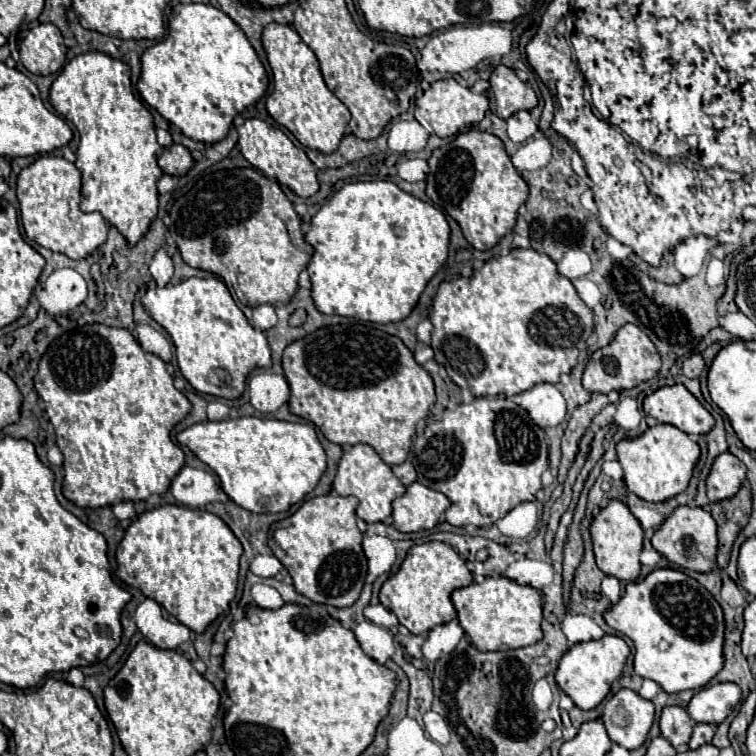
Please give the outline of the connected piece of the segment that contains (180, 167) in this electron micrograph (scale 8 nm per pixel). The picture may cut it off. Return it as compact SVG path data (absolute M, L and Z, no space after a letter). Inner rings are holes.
M171 144L159 156L161 170L165 174L171 174L171 176L183 176L193 166L193 162L195 160L193 160L191 152L185 146L181 146L181 144Z

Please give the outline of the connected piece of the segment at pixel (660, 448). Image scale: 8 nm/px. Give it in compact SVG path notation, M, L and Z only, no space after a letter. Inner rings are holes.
M657 424L649 428L643 436L621 440L617 444L617 460L623 466L627 488L641 500L655 504L671 500L687 490L699 456L699 444L671 424Z

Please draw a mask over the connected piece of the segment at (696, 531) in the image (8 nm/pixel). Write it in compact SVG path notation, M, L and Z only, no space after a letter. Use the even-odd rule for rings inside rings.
M679 506L653 534L651 544L661 556L665 556L673 566L679 566L681 570L707 574L717 568L717 524L713 516L703 508Z

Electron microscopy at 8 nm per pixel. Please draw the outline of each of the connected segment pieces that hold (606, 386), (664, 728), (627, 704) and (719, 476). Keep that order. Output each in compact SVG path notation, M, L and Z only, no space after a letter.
M625 324L615 334L615 338L611 340L609 346L591 354L587 368L583 372L583 388L587 392L601 392L601 394L609 394L611 390L617 390L617 392L629 390L629 388L639 386L641 382L647 382L653 376L657 376L659 368L661 368L659 352L653 346L653 342L647 338L647 334L641 332L633 324Z
M667 706L667 708L663 708L659 726L661 726L661 736L665 740L669 740L675 748L679 748L689 742L689 736L693 732L695 722L689 718L685 708Z
M625 688L607 700L601 716L609 738L627 750L643 746L653 718L653 702L643 700L639 694Z
M721 454L713 462L713 470L707 478L709 502L721 502L733 498L745 482L747 468L733 454Z

